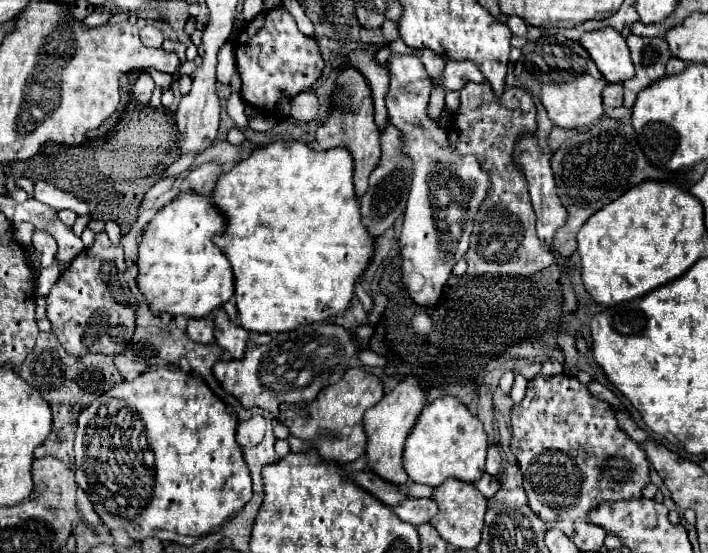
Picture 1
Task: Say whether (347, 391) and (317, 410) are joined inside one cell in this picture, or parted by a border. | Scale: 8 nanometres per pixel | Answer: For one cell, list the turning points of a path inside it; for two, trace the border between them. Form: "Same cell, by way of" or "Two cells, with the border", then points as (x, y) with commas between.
Same cell, by way of (329, 396)

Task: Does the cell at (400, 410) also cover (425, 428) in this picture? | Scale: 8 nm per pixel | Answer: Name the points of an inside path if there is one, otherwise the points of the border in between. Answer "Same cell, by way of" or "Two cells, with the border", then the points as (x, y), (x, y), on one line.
Two cells, with the border (409, 480), (403, 464), (403, 450), (412, 429), (415, 429), (416, 421), (419, 421), (420, 415), (428, 403)

